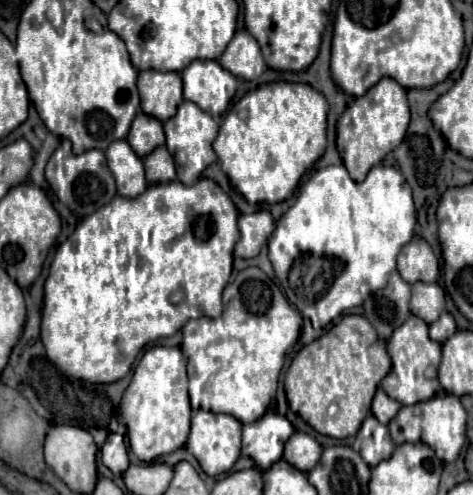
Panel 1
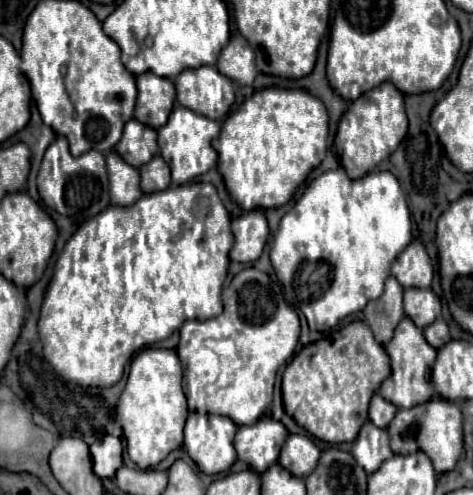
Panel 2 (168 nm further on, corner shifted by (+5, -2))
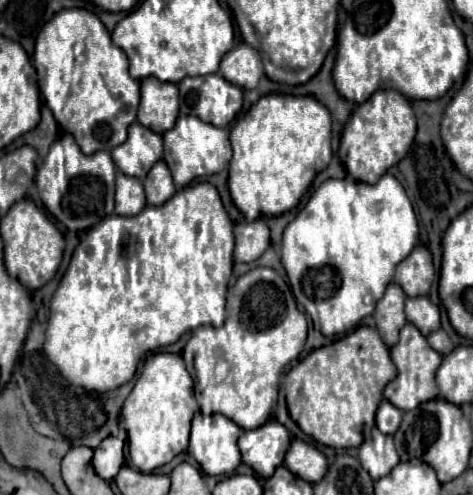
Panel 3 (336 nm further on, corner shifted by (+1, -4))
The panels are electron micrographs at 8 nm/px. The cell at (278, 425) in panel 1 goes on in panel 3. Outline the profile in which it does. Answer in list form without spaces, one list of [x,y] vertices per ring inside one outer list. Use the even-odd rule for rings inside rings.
[[[269,421],[261,425],[261,429],[243,431],[243,435],[239,437],[243,463],[253,467],[265,479],[271,477],[273,469],[277,469],[277,465],[283,463],[289,445],[291,435],[277,421]]]

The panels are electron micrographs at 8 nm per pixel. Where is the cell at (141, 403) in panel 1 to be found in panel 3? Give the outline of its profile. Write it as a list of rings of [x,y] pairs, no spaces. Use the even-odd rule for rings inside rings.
[[[173,353],[149,355],[121,409],[133,465],[145,473],[151,473],[153,469],[167,465],[175,455],[183,453],[189,445],[189,429],[195,409],[193,379],[185,369],[183,357]]]

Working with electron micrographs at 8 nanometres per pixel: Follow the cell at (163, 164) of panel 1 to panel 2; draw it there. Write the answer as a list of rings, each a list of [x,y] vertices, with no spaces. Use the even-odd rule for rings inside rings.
[[[155,155],[149,163],[145,163],[145,167],[139,169],[141,171],[141,191],[143,193],[155,193],[155,191],[163,191],[169,187],[171,183],[171,171],[169,165],[161,159],[161,155]]]

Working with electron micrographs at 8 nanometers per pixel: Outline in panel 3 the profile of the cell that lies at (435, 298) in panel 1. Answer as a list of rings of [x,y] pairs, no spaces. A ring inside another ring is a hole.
[[[409,297],[405,301],[407,321],[417,325],[417,329],[427,337],[439,329],[439,307],[429,301],[429,297]]]

